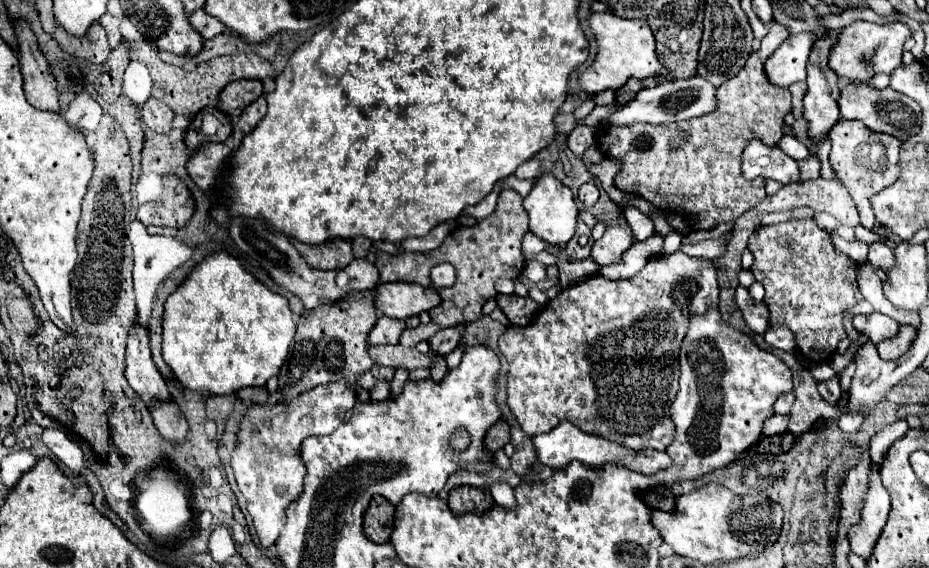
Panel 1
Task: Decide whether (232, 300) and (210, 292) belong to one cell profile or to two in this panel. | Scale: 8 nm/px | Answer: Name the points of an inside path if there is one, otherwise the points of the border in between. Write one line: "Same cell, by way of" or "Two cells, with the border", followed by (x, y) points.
Same cell, by way of (220, 304)

